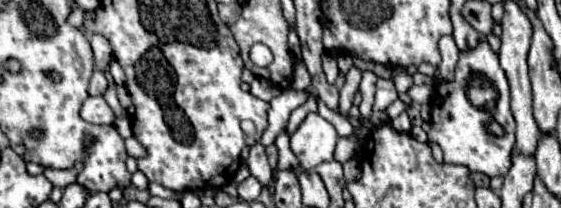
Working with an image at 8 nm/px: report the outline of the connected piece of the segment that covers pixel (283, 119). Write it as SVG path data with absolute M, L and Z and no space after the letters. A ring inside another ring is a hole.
M285 88L281 96L273 98L269 104L271 104L271 110L269 110L269 126L267 130L263 132L259 144L261 146L271 146L275 142L275 136L287 126L287 120L289 120L289 114L301 106L305 100L309 98L307 92L297 92L293 88Z

